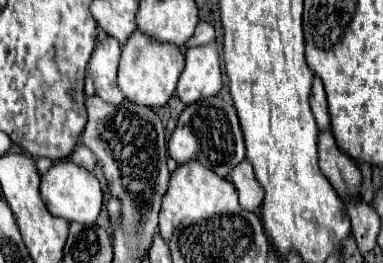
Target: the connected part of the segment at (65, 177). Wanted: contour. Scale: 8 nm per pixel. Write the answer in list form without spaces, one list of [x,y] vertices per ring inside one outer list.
[[[55,161],[55,165],[41,177],[41,197],[53,215],[77,223],[95,223],[103,209],[103,189],[97,177],[69,161]]]

